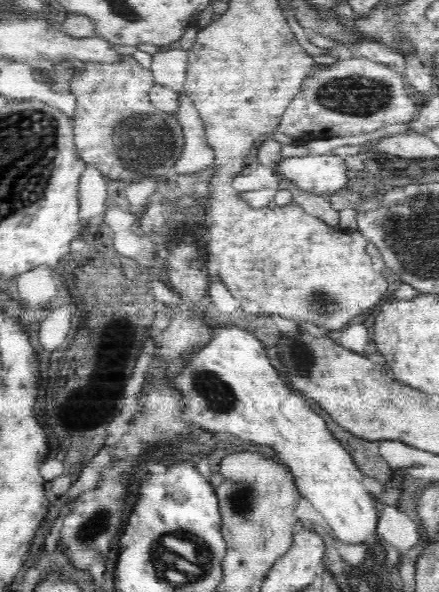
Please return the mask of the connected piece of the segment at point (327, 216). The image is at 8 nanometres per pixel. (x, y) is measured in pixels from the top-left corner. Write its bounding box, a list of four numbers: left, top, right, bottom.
[278,179,340,227]

